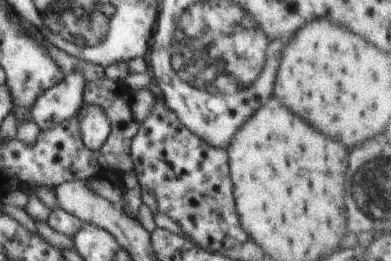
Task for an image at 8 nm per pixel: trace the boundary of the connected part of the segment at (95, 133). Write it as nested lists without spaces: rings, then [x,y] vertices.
[[[86,100],[76,115],[79,117],[80,133],[84,142],[91,150],[98,150],[108,139],[111,132],[111,121],[100,106]]]

